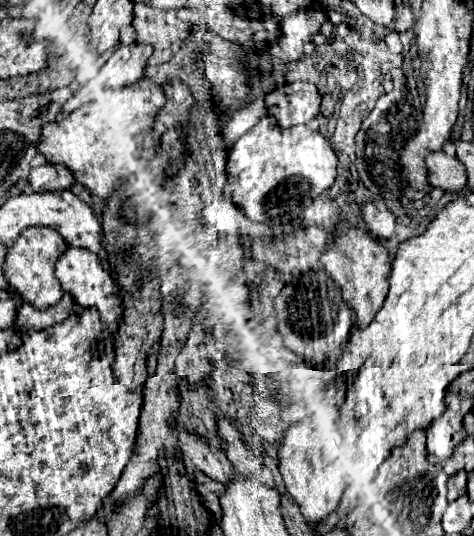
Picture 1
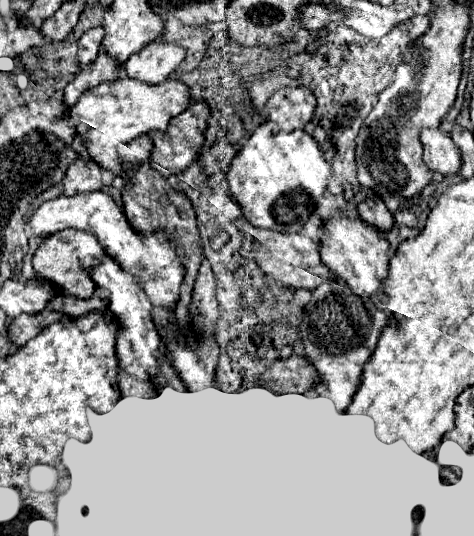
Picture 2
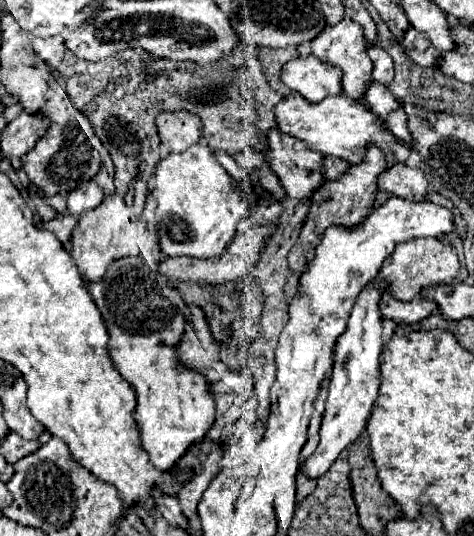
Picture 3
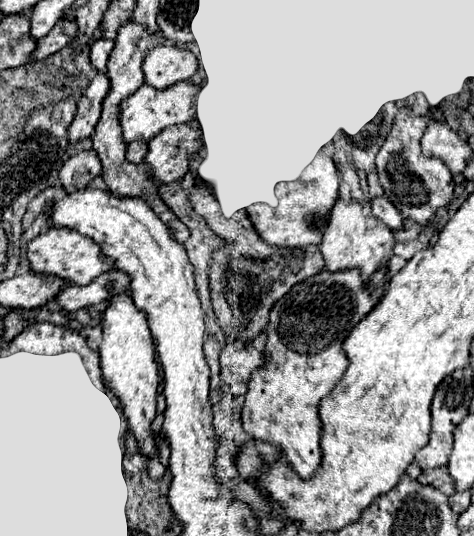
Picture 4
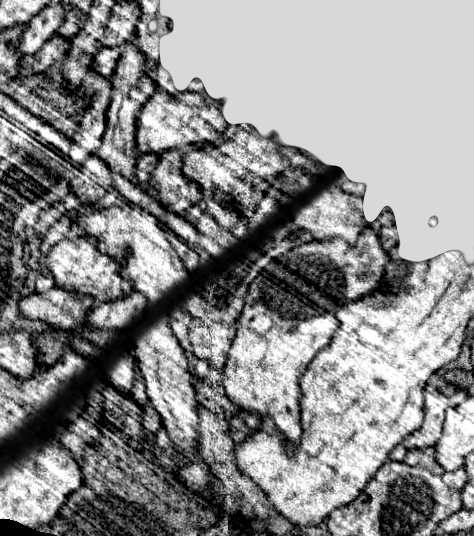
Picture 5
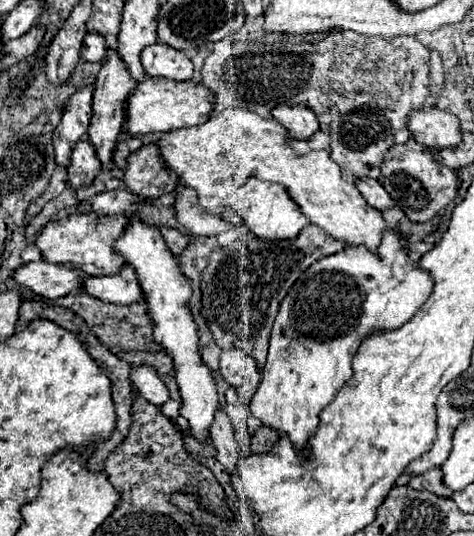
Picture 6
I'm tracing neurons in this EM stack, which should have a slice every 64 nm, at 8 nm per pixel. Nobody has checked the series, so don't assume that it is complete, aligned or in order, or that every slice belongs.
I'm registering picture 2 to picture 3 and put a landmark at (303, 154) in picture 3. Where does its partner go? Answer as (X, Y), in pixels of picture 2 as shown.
(165, 133)

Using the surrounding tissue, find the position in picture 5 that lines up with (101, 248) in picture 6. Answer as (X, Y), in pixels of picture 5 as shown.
(116, 268)

